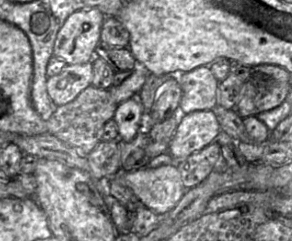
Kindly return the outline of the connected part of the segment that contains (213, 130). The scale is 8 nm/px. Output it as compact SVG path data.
M215 110L193 111L181 115L170 141L168 153L176 163L216 140L221 128Z

